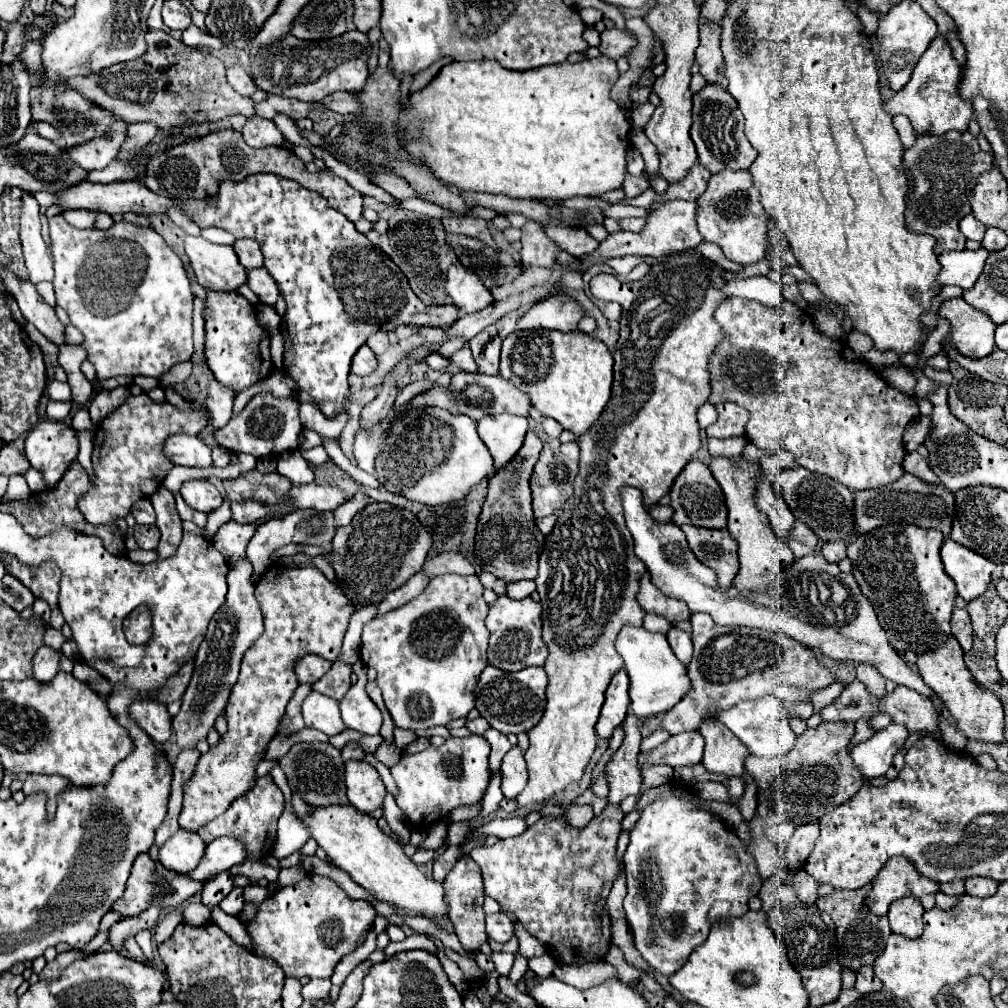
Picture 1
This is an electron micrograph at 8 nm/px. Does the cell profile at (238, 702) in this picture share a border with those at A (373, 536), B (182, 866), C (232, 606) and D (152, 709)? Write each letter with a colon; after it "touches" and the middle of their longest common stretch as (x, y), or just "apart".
A: touches (346, 595)
B: touches (188, 831)
C: touches (248, 647)
D: apart

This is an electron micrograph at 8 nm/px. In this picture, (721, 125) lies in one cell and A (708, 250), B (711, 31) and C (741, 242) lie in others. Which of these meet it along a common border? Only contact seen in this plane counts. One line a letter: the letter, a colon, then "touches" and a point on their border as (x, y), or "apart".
A: apart
B: touches (717, 83)
C: touches (729, 169)

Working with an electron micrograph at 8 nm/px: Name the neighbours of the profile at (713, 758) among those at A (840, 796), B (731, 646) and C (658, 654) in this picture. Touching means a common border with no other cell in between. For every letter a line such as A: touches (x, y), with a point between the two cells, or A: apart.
A: touches (744, 762)
B: touches (704, 717)
C: apart

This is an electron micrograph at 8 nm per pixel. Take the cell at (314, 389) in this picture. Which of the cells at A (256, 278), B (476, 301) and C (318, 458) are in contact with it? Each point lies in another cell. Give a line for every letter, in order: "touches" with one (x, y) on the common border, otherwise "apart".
A: touches (272, 277)
B: touches (456, 306)
C: apart

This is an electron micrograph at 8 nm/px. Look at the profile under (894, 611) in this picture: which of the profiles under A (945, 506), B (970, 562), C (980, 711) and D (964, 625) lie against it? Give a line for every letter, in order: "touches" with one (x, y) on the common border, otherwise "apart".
A: touches (906, 524)
B: touches (944, 569)
C: touches (936, 647)
D: touches (950, 621)

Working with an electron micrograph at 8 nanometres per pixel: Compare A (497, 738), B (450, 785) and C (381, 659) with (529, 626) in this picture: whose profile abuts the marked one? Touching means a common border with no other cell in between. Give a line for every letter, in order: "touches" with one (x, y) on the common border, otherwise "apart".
A: apart
B: apart
C: touches (489, 635)

